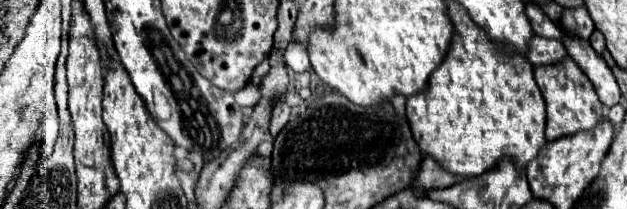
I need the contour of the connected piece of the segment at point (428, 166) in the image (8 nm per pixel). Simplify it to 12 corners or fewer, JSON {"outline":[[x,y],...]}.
{"outline":[[422,160],[422,168],[412,184],[414,190],[448,188],[460,176],[444,172],[440,164]]}

